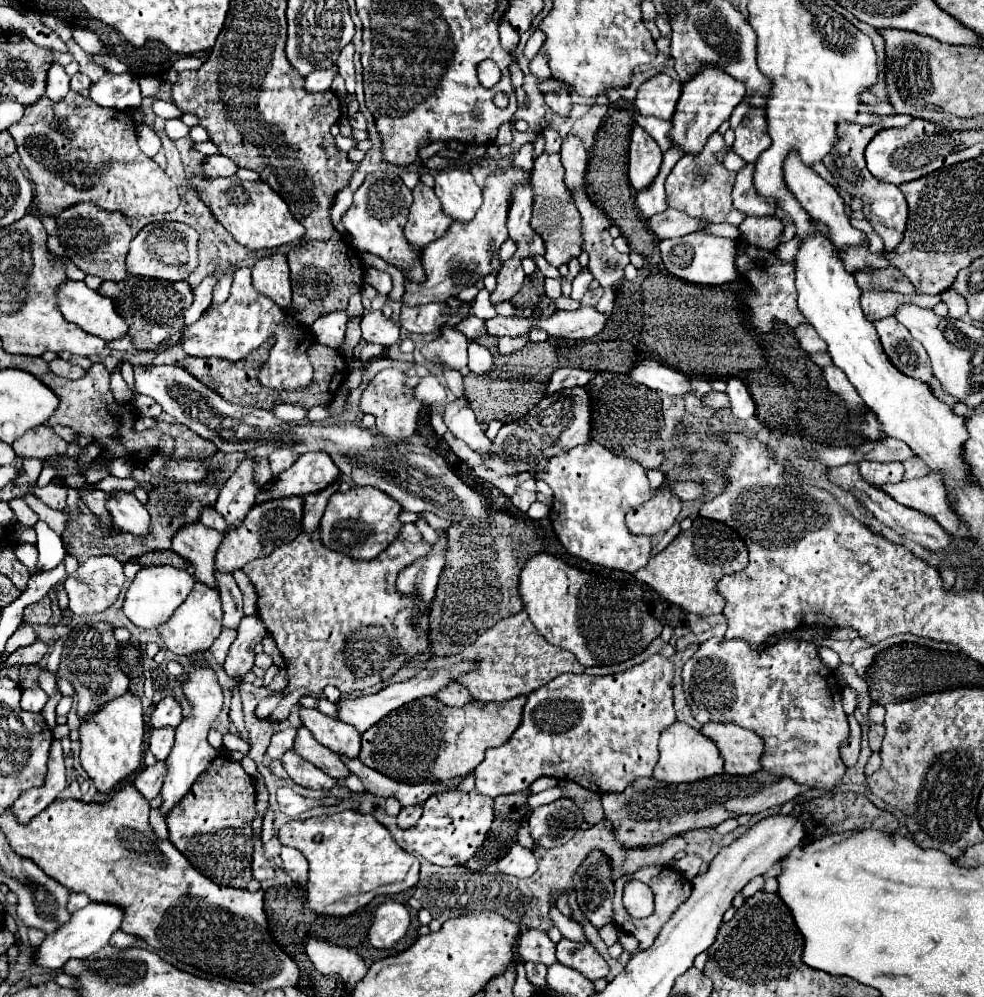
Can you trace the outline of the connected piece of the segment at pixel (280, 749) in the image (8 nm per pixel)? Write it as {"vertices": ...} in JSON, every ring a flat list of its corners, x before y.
{"vertices":[[287,727,283,731,277,731,271,737,271,745,267,747,267,755,271,755,273,759,279,759,283,753,287,753,293,747,293,741,295,741,297,731,299,729,295,729,295,727]]}

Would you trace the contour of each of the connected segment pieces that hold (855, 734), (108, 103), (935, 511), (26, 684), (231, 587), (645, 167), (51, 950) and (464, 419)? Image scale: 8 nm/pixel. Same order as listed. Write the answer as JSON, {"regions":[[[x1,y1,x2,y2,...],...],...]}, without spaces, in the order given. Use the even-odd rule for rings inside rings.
{"regions":[[[849,715,849,725,851,725,851,737,845,745,841,745,841,759,847,767,853,767,859,759,859,745,861,745,861,727,855,719,855,715]],[[105,73,101,81,91,85,89,97,101,105,111,109,127,109,127,107,141,107,141,89,139,81,133,75,113,75]],[[929,473,921,479,899,481,895,485,883,485,879,489,887,491,887,495,891,495,901,505,913,507,913,509,923,511,925,515,933,517,935,521,939,521,939,525,943,529,949,529,953,535,959,535,961,527,965,527,955,517,953,509,949,509,949,505,947,505,943,473]],[[23,665,21,667,21,687,23,689,31,689,31,687,37,687,39,685,39,675,41,675,41,669,37,665]],[[215,573,217,585,221,589,221,599,223,599,223,627,237,629,239,621,245,617,243,613,243,599,241,591,229,573]],[[639,125,631,131,631,147,629,147,629,181,637,191,647,189,659,173,663,161,663,153,655,139,647,135]],[[89,903,87,907,75,911,71,921,67,925,63,925,63,929,45,937,45,941,33,953,35,963,49,967,49,969,61,969,67,963,67,959,85,959,85,957,95,955,109,943,111,935,115,931,119,931,123,917,125,917,123,907,119,907,115,903]],[[465,397,455,399,453,403,445,405,443,419,445,419,449,431,451,431,455,437,463,439,473,451,477,451,479,455,489,455,489,457,493,457,493,453,491,453,493,441,485,435,485,431,483,431,481,425,477,423,475,413,471,411,471,407,469,407,469,403,467,403]]]}

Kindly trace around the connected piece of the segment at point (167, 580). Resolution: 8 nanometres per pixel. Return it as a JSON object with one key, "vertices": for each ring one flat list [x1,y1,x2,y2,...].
{"vertices":[[143,567,137,573,137,577,131,581,131,585,125,593,123,611,129,617,129,621,135,623,137,627,143,627,143,629,159,627,187,599,193,585,195,585,195,579,185,569,177,569,177,567]]}

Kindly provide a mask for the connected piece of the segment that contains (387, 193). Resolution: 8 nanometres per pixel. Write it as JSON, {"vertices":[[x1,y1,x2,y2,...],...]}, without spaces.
{"vertices":[[375,171,369,173,363,185,353,195,353,205,343,215,343,227,351,235,351,245,359,251,369,251,379,255,387,263,401,269,401,245,409,245,403,227,407,221,407,209,413,203,411,191,403,185,401,177,395,171]]}

